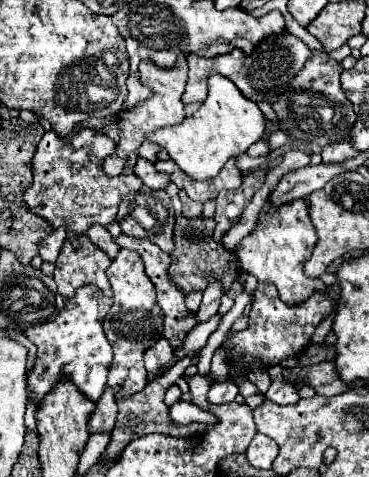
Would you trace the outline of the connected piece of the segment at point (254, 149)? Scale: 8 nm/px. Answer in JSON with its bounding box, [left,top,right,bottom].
[247,140,271,158]

